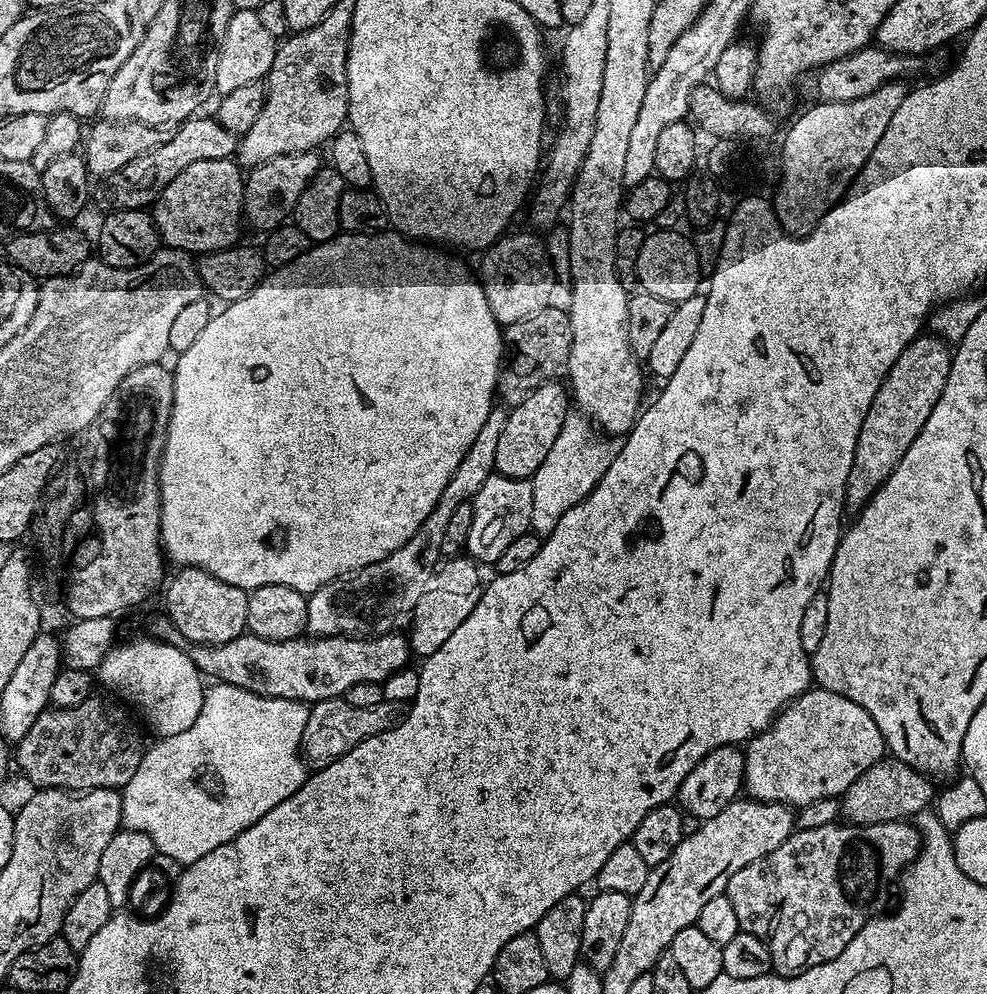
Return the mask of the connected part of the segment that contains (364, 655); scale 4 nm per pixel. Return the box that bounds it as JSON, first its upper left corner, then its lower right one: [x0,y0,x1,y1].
[190,631,409,702]

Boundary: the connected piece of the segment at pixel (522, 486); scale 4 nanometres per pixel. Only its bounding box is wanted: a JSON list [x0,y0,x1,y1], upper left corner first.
[467,474,534,566]

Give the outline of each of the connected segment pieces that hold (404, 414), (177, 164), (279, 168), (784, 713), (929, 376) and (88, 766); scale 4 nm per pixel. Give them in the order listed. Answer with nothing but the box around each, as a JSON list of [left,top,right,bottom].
[[160,230,504,594],[98,115,238,210],[244,150,321,234],[744,686,886,806],[844,334,953,510],[14,698,146,792]]

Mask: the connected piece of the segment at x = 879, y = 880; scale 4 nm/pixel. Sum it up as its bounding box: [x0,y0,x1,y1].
[726,820,921,978]

